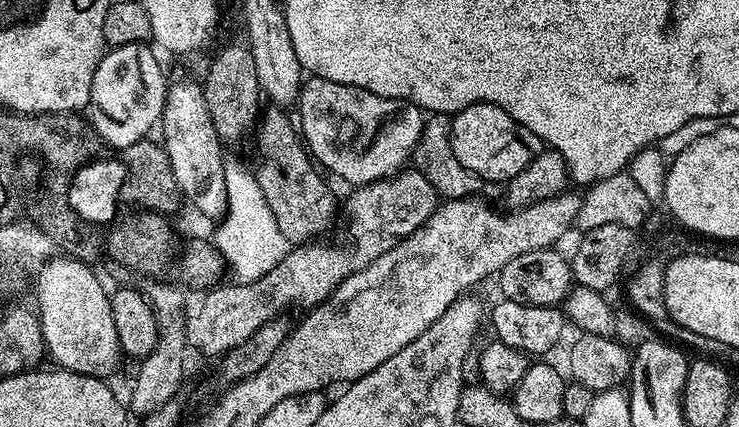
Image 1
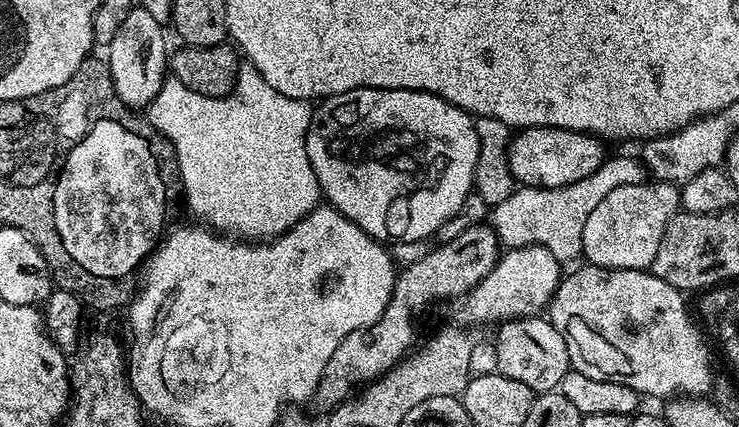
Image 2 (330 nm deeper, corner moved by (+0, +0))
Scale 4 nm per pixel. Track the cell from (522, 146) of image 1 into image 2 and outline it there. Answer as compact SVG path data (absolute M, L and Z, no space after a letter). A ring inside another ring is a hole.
M526 128L513 135L508 145L508 161L512 176L521 185L529 188L561 188L590 174L604 165L606 159L605 141L588 132L575 132L565 128Z

